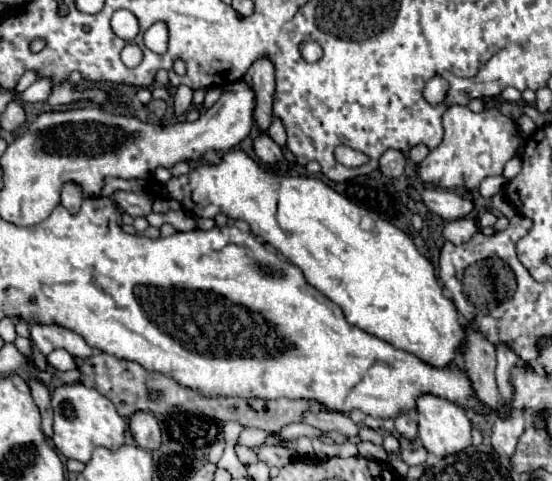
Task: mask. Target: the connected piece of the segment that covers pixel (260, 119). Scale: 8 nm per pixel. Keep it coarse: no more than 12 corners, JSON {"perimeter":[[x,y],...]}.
{"perimeter":[[260,57],[244,81],[256,91],[254,121],[260,131],[272,123],[274,67]]}

